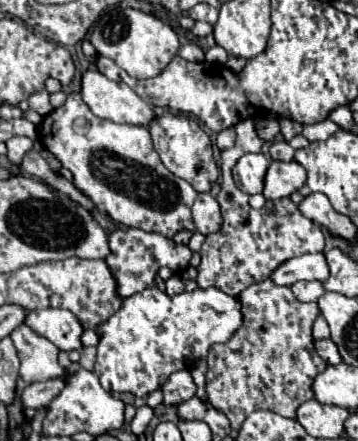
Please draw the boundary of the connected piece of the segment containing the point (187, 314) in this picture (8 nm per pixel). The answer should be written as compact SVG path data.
M148 287L128 299L122 301L122 307L102 325L98 325L98 333L102 335L98 345L98 357L96 357L96 375L100 379L100 385L106 391L116 393L132 393L136 397L146 397L154 389L160 389L164 381L180 369L188 369L192 363L206 359L208 349L214 343L226 343L230 341L230 335L238 331L242 325L242 305L238 297L226 295L224 291L218 291L216 287L210 289L196 289L192 293L180 293L180 295L166 295L164 291L156 287Z

